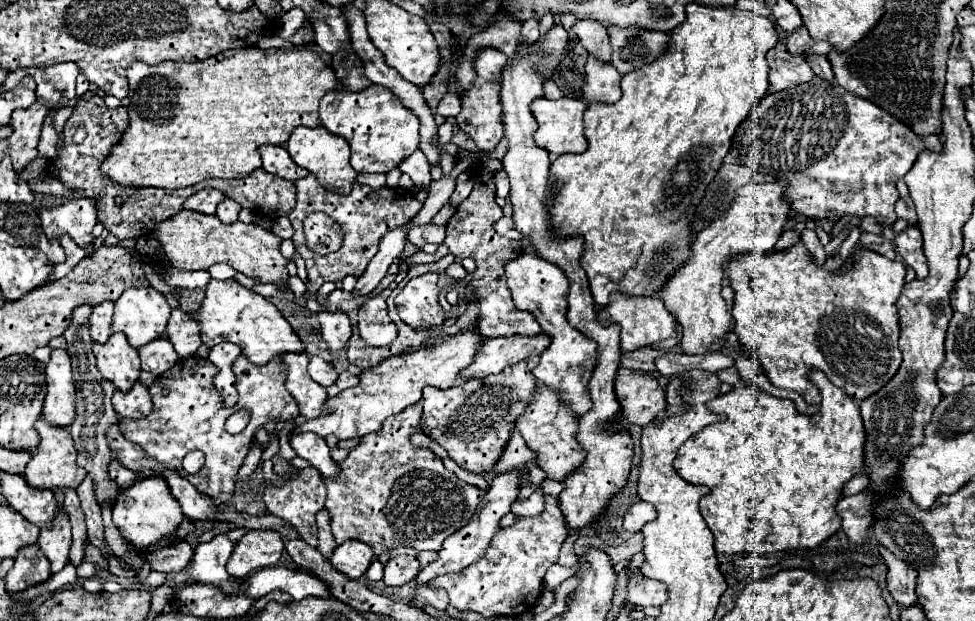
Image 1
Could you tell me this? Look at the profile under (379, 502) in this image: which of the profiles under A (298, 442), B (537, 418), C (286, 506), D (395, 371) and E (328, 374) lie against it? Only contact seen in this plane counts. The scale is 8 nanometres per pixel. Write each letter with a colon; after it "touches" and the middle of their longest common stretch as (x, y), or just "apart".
A: touches (338, 473)
B: apart
C: touches (326, 492)
D: touches (389, 416)
E: apart

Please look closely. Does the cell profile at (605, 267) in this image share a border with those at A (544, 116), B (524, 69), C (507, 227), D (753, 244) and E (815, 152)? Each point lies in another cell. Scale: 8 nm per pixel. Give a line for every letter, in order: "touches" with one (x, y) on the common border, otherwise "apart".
A: touches (584, 136)
B: touches (548, 211)
C: apart
D: touches (678, 269)
E: touches (742, 121)

